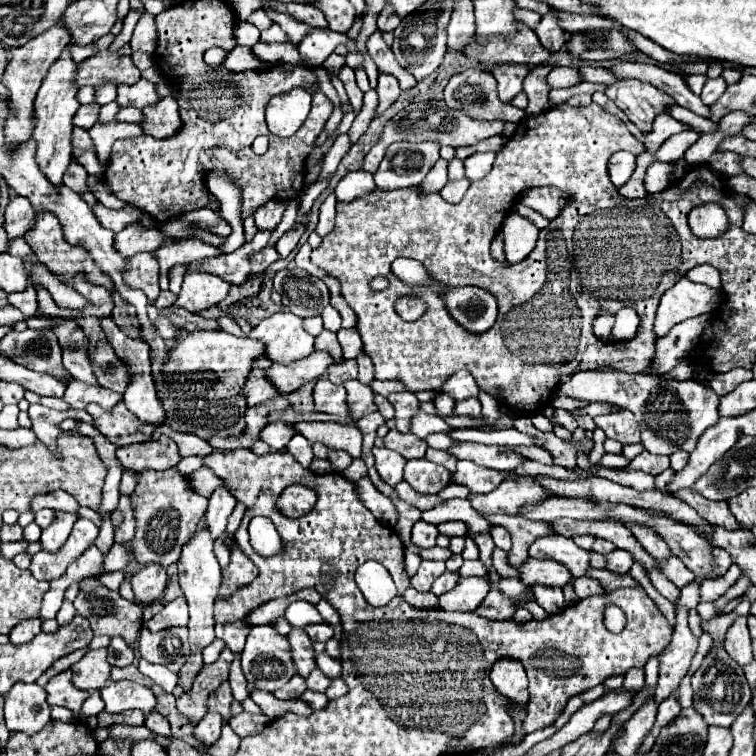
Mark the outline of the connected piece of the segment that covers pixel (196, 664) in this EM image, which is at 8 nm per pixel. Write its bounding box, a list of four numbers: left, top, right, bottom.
[178,528,222,690]

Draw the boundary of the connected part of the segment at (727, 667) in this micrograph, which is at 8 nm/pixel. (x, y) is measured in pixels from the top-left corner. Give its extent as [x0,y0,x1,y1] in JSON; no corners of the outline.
[692,648,752,728]

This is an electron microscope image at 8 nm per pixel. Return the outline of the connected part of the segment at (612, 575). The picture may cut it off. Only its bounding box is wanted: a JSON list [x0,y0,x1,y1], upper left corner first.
[586,568,638,594]

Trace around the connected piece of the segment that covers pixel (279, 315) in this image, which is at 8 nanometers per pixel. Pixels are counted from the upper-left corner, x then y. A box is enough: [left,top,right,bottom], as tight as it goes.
[250,310,316,364]

